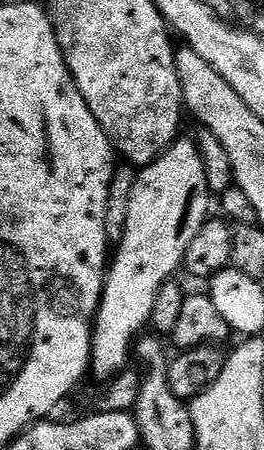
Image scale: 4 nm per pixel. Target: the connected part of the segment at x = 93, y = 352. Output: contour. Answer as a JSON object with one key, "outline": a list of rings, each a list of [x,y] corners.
{"outline":[[[179,138],[170,147],[159,154],[151,164],[145,165],[138,172],[138,181],[132,190],[132,202],[128,202],[128,226],[124,226],[124,238],[116,246],[115,254],[108,264],[106,282],[102,289],[102,300],[94,317],[90,334],[90,366],[98,382],[105,382],[127,367],[132,360],[132,353],[139,336],[149,325],[152,306],[156,306],[156,294],[160,286],[168,282],[174,271],[183,267],[188,246],[192,238],[200,234],[200,226],[206,223],[210,212],[212,193],[204,170],[202,155],[198,149],[197,139]]]}

